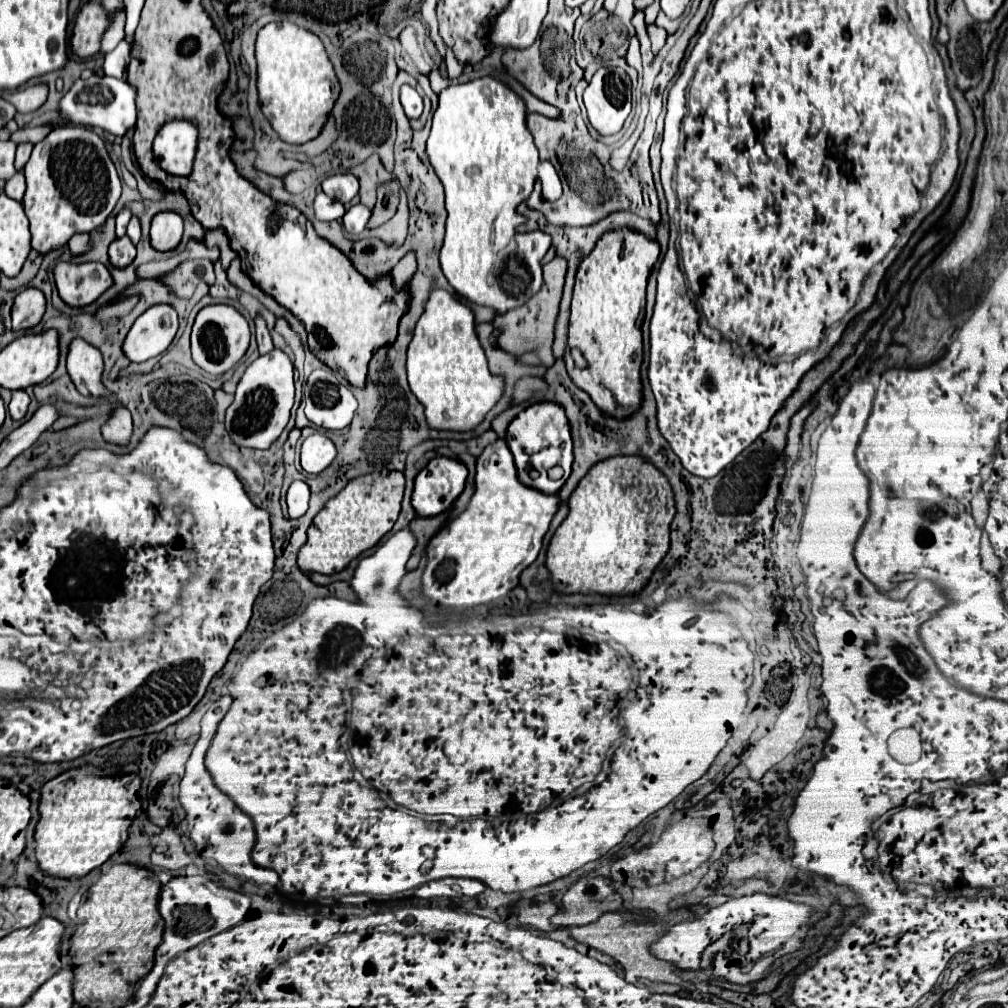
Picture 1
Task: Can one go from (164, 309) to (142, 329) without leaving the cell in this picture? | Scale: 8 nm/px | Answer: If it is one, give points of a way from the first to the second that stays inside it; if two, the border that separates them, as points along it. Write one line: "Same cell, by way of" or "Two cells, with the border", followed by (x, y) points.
Same cell, by way of (150, 319)

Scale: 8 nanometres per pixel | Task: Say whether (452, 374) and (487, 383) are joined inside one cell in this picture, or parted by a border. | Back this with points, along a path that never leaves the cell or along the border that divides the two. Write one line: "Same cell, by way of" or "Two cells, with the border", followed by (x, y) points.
Same cell, by way of (470, 374)

